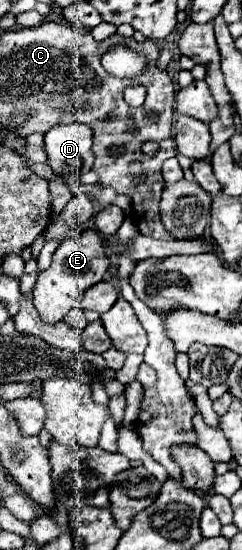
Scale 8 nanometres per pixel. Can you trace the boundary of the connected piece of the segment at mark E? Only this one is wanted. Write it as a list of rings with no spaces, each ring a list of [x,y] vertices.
[[[83,230],[77,238],[75,236],[65,238],[61,246],[55,250],[51,266],[39,272],[33,288],[33,304],[41,320],[47,324],[61,322],[71,308],[79,306],[83,292],[103,278],[103,274],[107,272],[107,266],[109,266],[109,260],[105,256],[105,244],[95,230]]]

